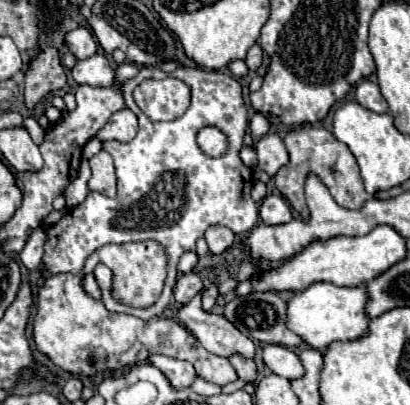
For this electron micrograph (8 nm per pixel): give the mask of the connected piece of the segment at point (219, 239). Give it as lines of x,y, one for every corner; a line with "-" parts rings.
215,225
215,227
209,227
207,233
205,233
205,239
207,239
207,245
211,249
211,253
223,253
225,249
229,249
233,245
233,231
227,229
227,227
221,227
221,225

